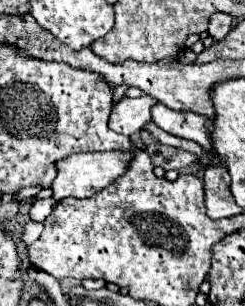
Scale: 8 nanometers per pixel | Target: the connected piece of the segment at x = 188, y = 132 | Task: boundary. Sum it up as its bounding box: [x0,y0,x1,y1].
[151,104,215,168]

